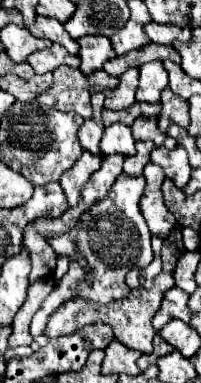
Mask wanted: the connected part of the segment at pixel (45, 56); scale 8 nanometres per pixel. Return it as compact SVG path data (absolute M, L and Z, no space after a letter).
M52 44L50 48L44 48L44 50L34 52L28 58L28 64L36 70L36 74L46 74L46 72L52 72L54 68L58 68L62 64L68 64L68 66L78 68L80 66L80 58L74 56L74 54L70 54L62 46Z

